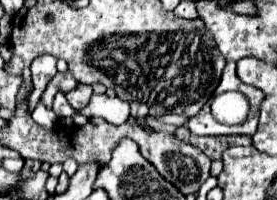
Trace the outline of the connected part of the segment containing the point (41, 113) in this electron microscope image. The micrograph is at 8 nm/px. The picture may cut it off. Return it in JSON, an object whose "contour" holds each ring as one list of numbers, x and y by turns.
{"contour":[[43,102,37,104,37,108,33,110,31,116,33,116,33,120,35,120,37,124,41,124,41,126,45,126,45,128,51,128,51,126,57,124,57,116,55,116,55,112,49,110]]}

